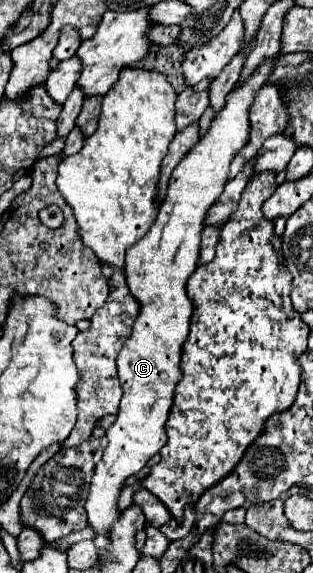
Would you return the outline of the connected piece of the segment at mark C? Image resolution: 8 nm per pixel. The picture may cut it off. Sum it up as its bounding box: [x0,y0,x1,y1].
[85,59,277,553]

